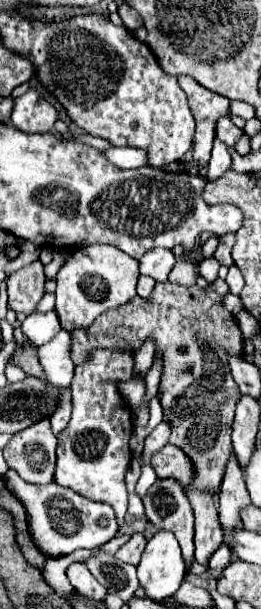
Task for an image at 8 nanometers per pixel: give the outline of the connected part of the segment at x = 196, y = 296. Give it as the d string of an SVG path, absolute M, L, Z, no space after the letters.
M216 280L212 286L206 290L192 286L184 288L172 282L158 282L148 298L134 296L130 302L104 312L102 316L96 318L96 322L90 328L80 328L72 332L72 360L74 364L80 364L94 348L124 348L130 346L130 350L138 350L138 346L154 338L156 340L156 352L162 352L164 356L164 372L162 372L162 382L160 382L160 402L164 408L164 418L172 426L172 436L170 444L178 446L184 450L184 454L190 458L194 466L194 478L190 486L186 486L186 494L190 498L190 504L194 508L196 516L196 562L202 562L208 566L208 560L212 552L224 542L224 532L218 522L218 488L222 484L222 476L226 470L226 462L232 450L230 442L230 430L234 422L234 410L236 402L240 400L240 390L236 382L230 376L228 360L226 354L242 354L244 340L238 328L236 318L222 306L222 292L224 292L224 280Z

